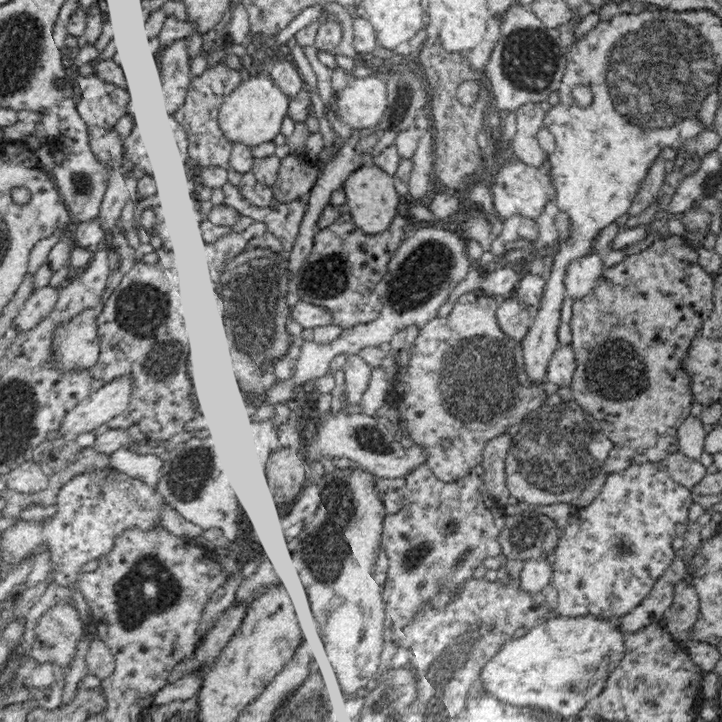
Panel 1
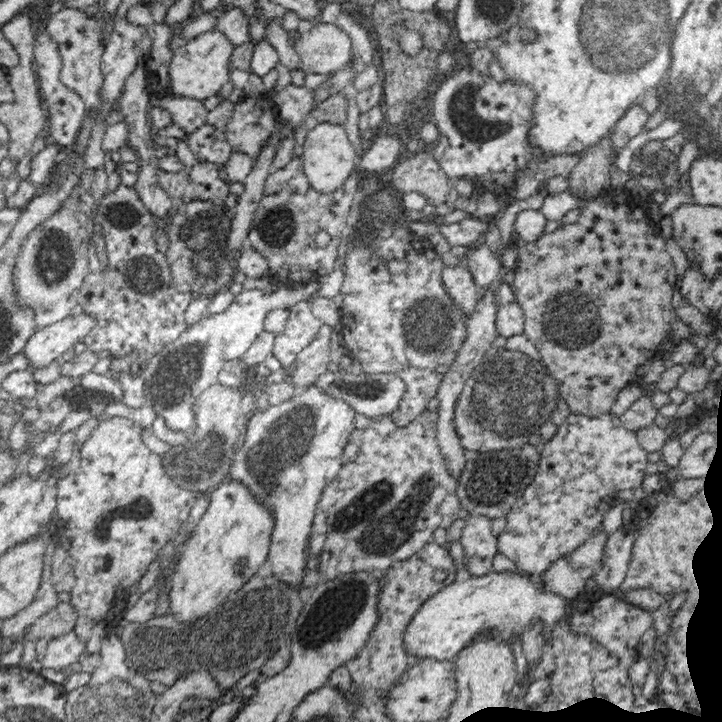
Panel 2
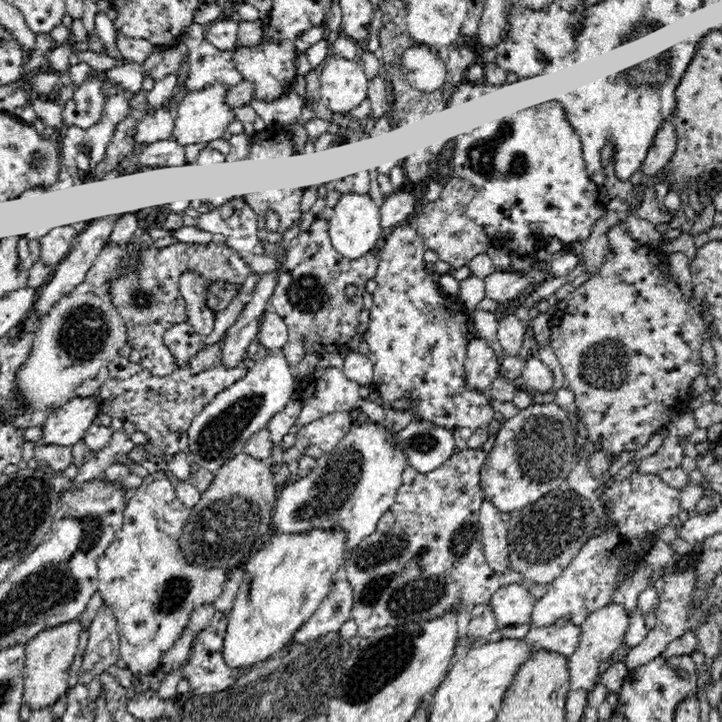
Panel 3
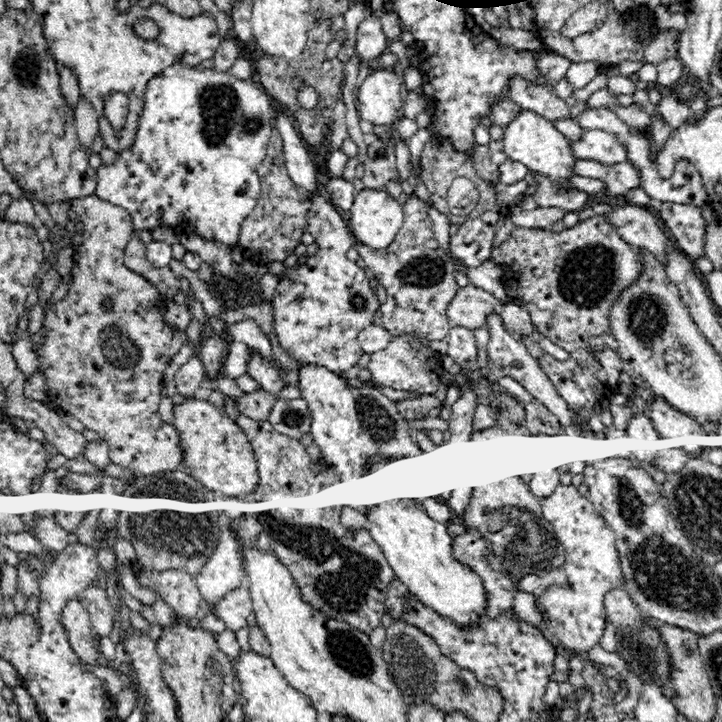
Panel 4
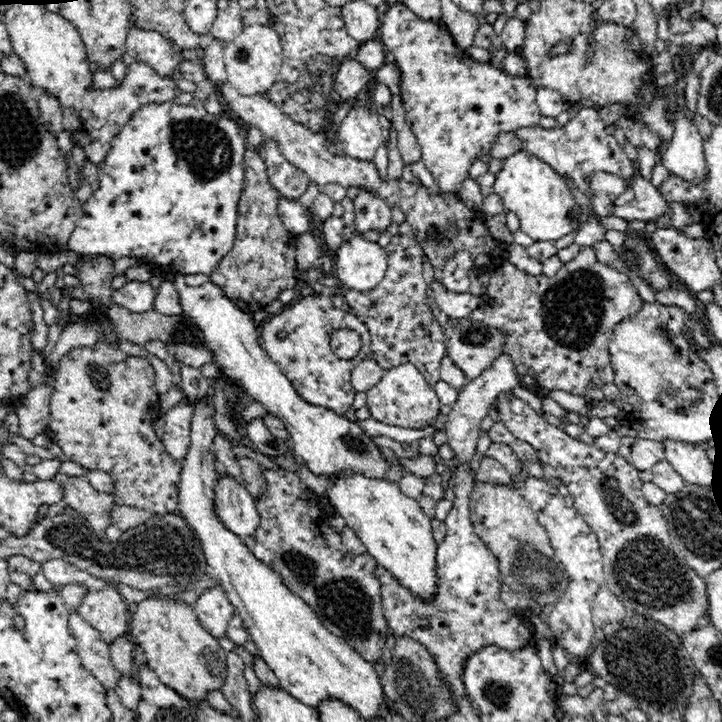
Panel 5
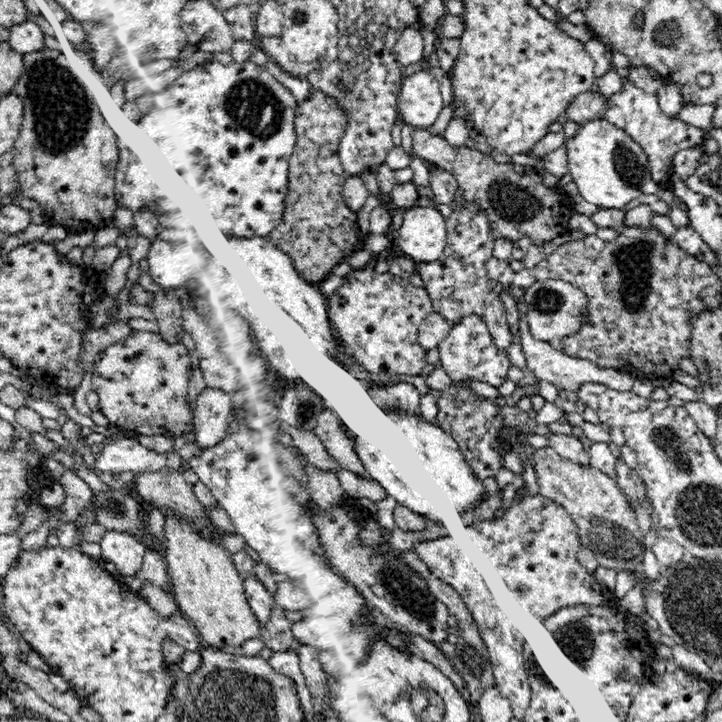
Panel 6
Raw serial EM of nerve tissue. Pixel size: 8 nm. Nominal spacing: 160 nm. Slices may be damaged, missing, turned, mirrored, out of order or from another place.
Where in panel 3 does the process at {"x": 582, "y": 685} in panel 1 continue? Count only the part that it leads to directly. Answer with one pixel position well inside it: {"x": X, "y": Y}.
{"x": 471, "y": 695}

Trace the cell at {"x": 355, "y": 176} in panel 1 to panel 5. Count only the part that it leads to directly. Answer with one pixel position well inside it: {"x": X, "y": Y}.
{"x": 360, "y": 265}

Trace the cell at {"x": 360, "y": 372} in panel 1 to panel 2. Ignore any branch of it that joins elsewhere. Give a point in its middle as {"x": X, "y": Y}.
{"x": 302, "y": 327}

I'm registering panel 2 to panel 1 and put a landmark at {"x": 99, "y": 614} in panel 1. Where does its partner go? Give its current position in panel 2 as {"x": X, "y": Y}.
{"x": 71, "y": 524}

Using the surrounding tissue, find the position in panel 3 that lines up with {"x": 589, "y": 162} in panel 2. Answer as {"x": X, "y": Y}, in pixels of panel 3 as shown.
{"x": 620, "y": 207}

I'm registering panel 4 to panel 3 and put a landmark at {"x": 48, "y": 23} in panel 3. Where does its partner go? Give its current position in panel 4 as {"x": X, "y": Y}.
{"x": 668, "y": 23}

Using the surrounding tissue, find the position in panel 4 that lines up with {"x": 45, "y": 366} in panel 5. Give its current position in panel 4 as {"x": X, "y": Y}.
{"x": 61, "y": 325}

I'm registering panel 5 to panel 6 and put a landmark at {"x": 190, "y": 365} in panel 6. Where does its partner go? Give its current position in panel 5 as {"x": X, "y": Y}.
{"x": 158, "y": 396}

